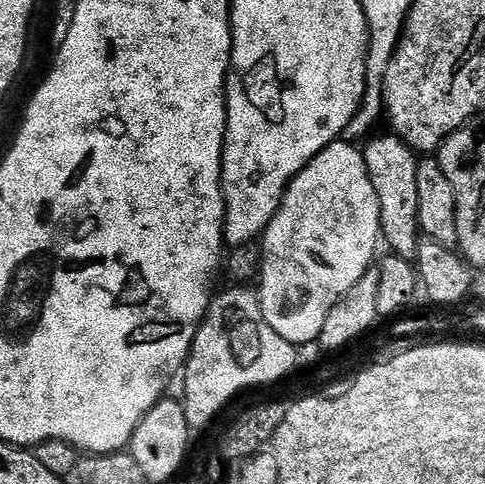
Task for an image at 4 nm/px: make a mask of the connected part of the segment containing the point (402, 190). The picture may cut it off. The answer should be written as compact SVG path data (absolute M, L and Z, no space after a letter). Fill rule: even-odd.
M374 135L365 142L362 154L368 167L368 179L372 179L372 188L376 191L376 199L380 203L380 223L382 237L390 244L389 252L399 257L411 259L418 256L420 228L420 191L416 187L416 171L420 160L410 146L404 144L396 135L378 137Z

